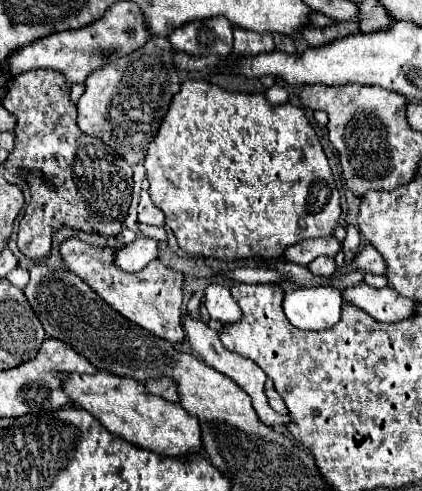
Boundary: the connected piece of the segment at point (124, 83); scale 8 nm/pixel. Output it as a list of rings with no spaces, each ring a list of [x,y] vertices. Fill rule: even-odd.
[[[151,38],[143,48],[123,56],[107,68],[95,70],[85,80],[85,92],[77,102],[77,126],[91,136],[101,138],[131,166],[147,154],[149,142],[155,138],[173,96],[181,88],[181,76],[171,60],[167,38]]]

